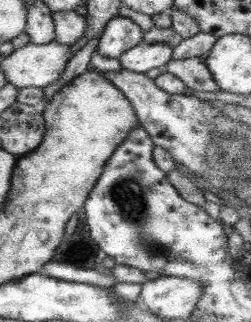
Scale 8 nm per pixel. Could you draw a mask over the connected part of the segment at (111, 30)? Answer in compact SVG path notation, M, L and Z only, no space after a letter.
M121 16L111 18L98 37L96 50L103 57L116 59L126 48L141 42L143 33L133 20Z

